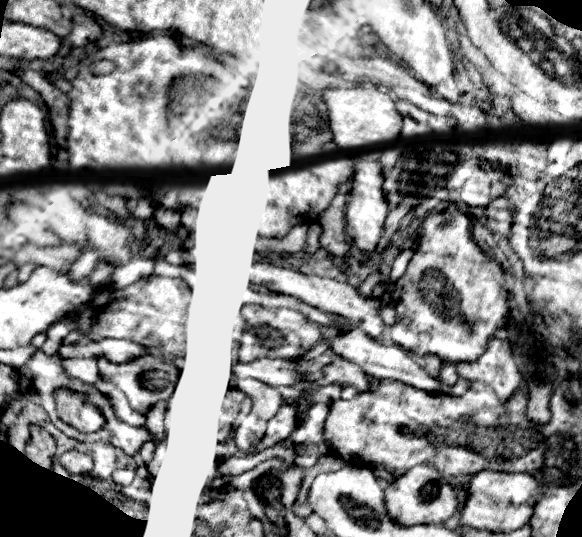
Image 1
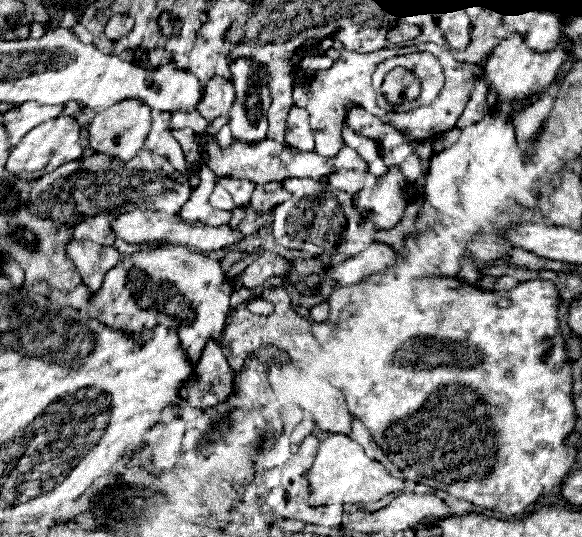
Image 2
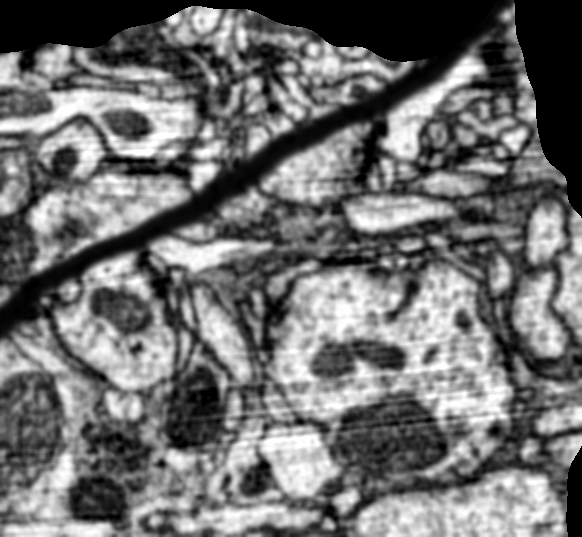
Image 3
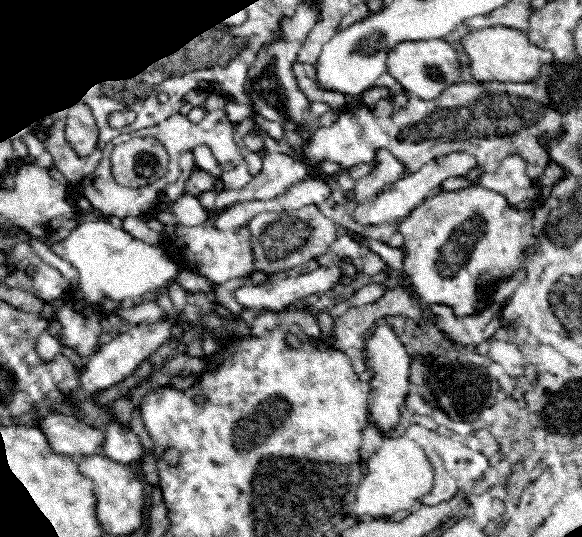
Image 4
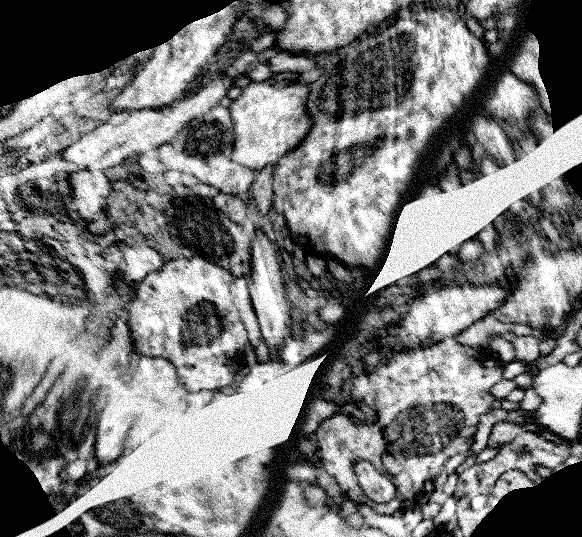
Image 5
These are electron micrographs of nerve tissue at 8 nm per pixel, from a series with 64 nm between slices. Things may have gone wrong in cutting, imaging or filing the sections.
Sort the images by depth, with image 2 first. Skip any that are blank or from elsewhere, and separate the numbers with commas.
2, 4, 1, 3, 5

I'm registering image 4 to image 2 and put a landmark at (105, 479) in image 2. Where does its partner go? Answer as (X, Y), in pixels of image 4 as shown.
(580, 376)

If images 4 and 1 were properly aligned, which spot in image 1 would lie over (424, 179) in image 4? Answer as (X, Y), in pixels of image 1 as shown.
(417, 379)

